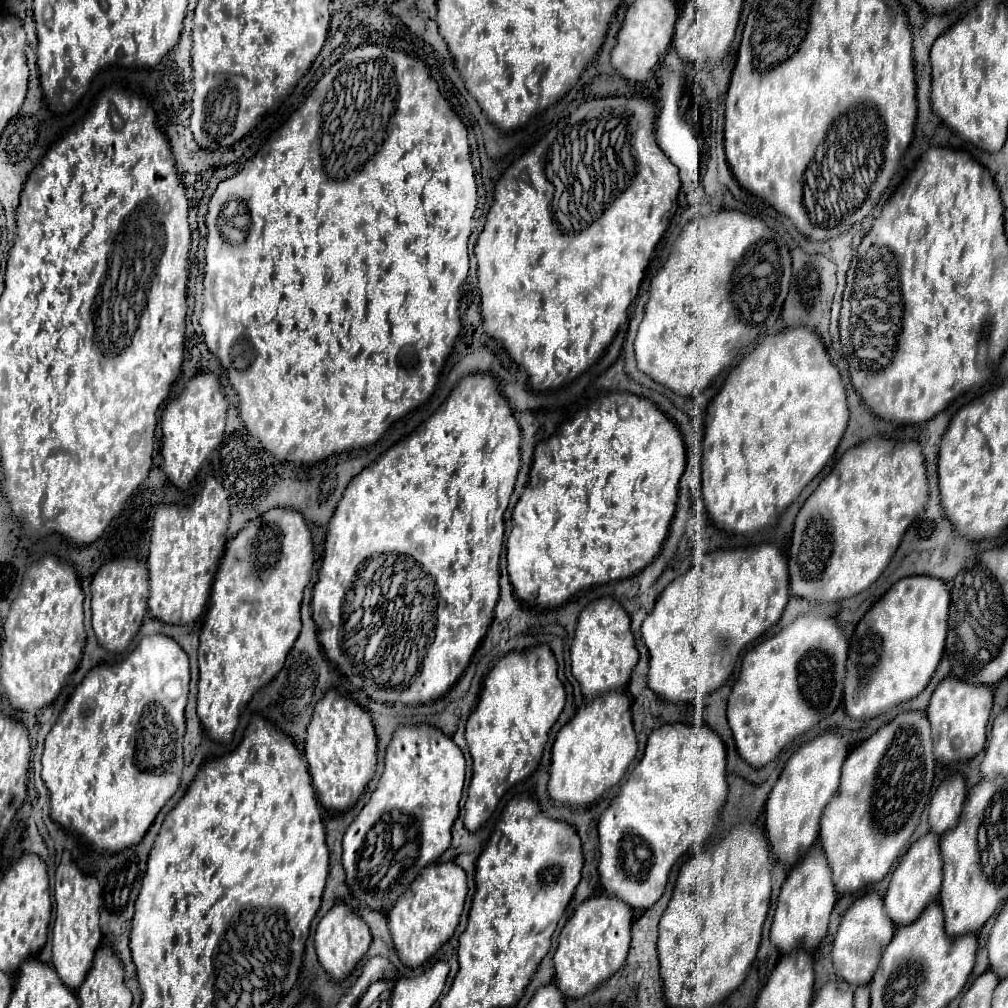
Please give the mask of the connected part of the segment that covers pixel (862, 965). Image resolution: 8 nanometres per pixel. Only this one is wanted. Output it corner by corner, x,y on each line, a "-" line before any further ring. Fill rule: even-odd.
868,893
860,899
856,899
848,911
842,915
838,933
834,937
834,945
832,945
832,963
836,973
850,981
852,985
864,985
870,981
870,977
874,975
874,969
878,967
880,961
880,953
882,949
892,941
894,935
894,923
886,917
884,913
884,903
882,897
878,893

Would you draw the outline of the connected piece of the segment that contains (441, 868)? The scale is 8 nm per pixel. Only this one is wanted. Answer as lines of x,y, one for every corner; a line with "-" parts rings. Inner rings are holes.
454,861
432,863
418,873
414,883
402,893
402,897
388,913
394,947
406,967
422,965
430,955
434,955
442,947
444,941
452,937
460,921
466,893
466,871

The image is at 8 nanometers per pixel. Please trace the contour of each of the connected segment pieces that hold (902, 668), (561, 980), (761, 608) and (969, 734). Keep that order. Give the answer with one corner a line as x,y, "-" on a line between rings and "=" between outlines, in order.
916,575
894,583
860,619
850,639
844,681
844,709
852,719
872,719
924,691
942,659
948,605
950,593
944,581
=
600,893
578,905
558,935
558,949
554,953
556,983
566,997
582,997
596,989
602,981
614,975
628,955
630,927
634,909
622,899
=
758,545
754,549
712,551
684,575
676,577
656,599
652,613
646,617
644,645
650,653
648,685
650,689
672,703
694,701
718,689
732,673
740,651
772,627
788,603
788,561
776,545
=
946,677
934,689
930,705
928,705
928,719
934,733
934,757
940,763
954,763
954,761
968,761
976,753
984,749
986,743
986,725
992,711
992,691
986,685
974,685
960,681
956,677

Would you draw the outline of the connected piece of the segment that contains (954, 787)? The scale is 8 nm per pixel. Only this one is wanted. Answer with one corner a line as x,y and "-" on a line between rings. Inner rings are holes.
960,773
940,783
928,807
928,821
930,821
932,833
942,835
944,831
952,829
958,823
964,799
966,799
966,783

